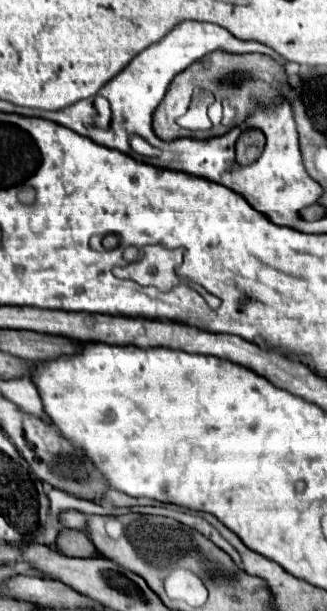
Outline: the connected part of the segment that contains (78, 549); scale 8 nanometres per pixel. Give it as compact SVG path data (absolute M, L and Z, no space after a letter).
M60 529L58 539L56 539L58 551L68 555L68 557L94 557L96 547L88 539L84 531L74 531L74 529Z

